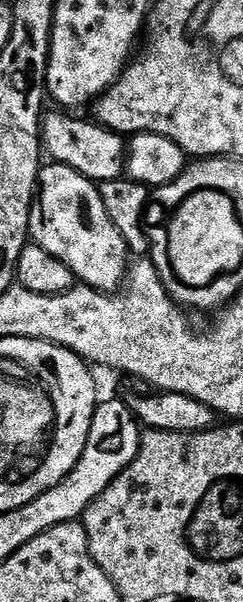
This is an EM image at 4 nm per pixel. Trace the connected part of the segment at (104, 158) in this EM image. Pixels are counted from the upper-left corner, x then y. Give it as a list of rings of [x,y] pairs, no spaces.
[[[52,110],[43,116],[40,125],[40,142],[51,162],[66,165],[82,173],[97,185],[106,181],[114,181],[125,174],[128,154],[125,136],[111,131],[108,127],[101,127],[95,122],[86,123],[80,119],[74,119],[70,116],[73,114],[65,113],[63,110]]]

